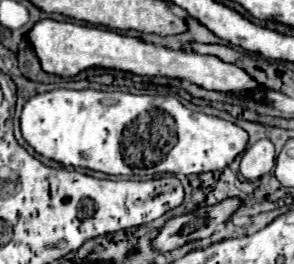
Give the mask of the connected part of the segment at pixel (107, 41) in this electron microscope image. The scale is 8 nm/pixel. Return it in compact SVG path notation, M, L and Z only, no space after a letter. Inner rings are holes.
M44 19L38 21L28 31L28 41L34 47L34 53L38 55L42 69L46 73L54 73L60 77L74 77L88 67L100 67L100 69L114 69L132 75L148 75L148 77L162 75L162 77L184 79L204 89L224 91L232 95L242 95L258 87L258 83L252 77L248 77L248 73L244 73L240 67L232 63L220 61L218 57L200 55L194 51L174 51L154 43L146 43L146 41L142 43L140 39L126 41L126 35L89 24L60 23L60 21Z

